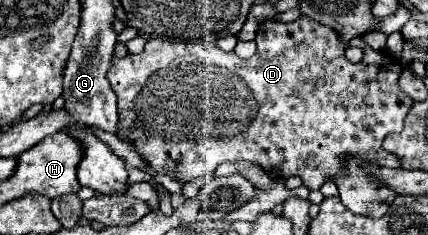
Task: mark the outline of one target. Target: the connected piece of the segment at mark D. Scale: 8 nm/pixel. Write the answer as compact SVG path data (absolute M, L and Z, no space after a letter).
M300 16L294 22L274 22L274 20L266 20L264 24L260 24L258 32L256 32L256 44L258 50L252 58L242 60L240 56L236 56L234 52L224 52L220 50L214 42L208 44L208 40L204 42L170 42L164 38L150 38L144 46L144 52L140 54L128 54L124 58L114 58L112 60L112 68L108 70L108 80L112 90L116 92L118 98L118 132L116 136L124 136L124 142L128 142L136 152L140 152L140 156L144 158L144 162L158 174L172 174L178 178L178 182L190 182L194 178L200 176L208 176L214 174L216 166L224 164L224 162L238 162L238 160L248 160L252 164L262 166L266 172L272 172L276 178L288 178L288 176L300 176L302 182L310 188L310 190L318 190L324 182L334 182L340 190L340 200L342 204L352 210L354 214L362 214L362 216L370 216L370 218L380 218L386 214L388 206L392 204L392 200L396 198L396 192L392 188L388 188L386 184L374 180L372 176L368 176L360 164L362 162L370 162L376 166L386 166L386 168L400 168L398 156L382 150L378 154L372 154L372 150L382 148L382 142L388 134L392 132L400 132L406 114L412 108L412 98L404 96L404 92L400 92L400 88L396 88L396 80L402 72L402 66L396 62L394 56L390 54L382 54L376 52L372 48L368 48L368 44L364 42L364 38L352 38L350 46L360 46L364 50L364 56L360 62L350 62L344 54L344 44L340 44L336 32L332 32L332 28L318 24L316 20L308 18L308 16Z

